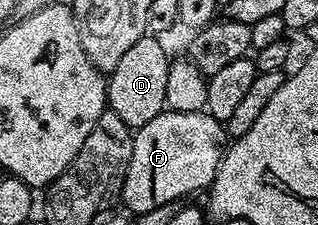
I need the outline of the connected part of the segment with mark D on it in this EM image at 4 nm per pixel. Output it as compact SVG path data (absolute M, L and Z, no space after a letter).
M145 33L141 39L134 41L134 45L130 45L122 61L118 61L118 65L114 65L107 76L107 110L116 113L131 129L138 129L154 121L154 117L166 110L166 73L170 55L164 52L160 43L163 42L157 36Z

